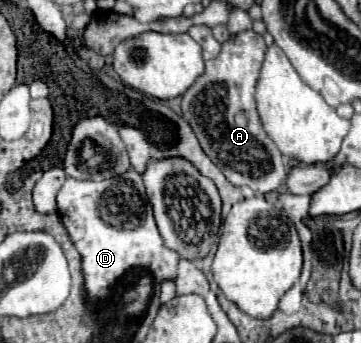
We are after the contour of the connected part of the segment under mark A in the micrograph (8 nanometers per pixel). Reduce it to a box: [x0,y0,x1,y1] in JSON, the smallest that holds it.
[181,30,290,202]

